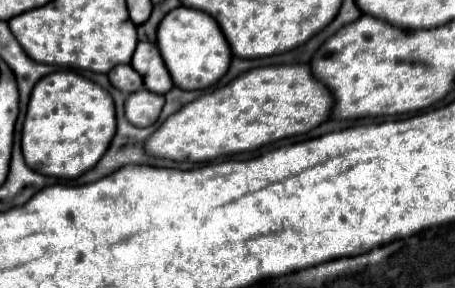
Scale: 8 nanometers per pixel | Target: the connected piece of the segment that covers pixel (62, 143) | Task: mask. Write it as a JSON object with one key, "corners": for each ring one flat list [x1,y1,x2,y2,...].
{"corners":[[55,71,33,87,27,105,21,137,25,163,41,175,75,179,101,159,109,147,109,139,113,139,113,131,115,107,111,95,73,71]]}

